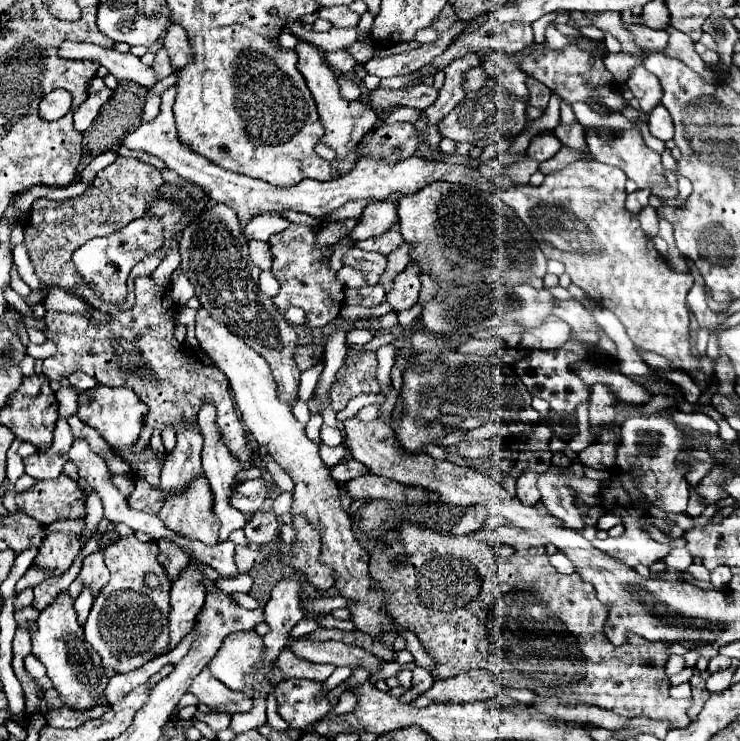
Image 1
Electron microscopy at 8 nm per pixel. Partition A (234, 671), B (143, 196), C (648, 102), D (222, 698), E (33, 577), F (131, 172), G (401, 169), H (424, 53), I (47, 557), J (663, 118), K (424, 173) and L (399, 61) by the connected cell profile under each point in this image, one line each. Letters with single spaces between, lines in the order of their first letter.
A
B F
C
D
E
G K
H L
I
J

